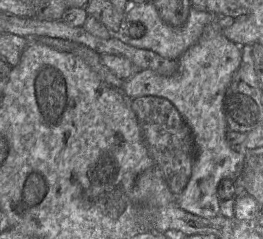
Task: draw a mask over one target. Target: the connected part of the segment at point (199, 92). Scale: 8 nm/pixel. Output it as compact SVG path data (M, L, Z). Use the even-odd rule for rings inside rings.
M208 25L200 39L178 59L177 71L171 76L162 76L152 70L139 70L125 79L122 91L129 99L142 96L158 96L169 100L191 129L196 147L195 161L190 179L177 196L179 207L202 218L222 214L221 200L217 194L223 179L236 180L241 176L246 155L237 153L226 139L228 131L223 111L223 99L233 75L242 60L241 47L229 40L221 27Z

